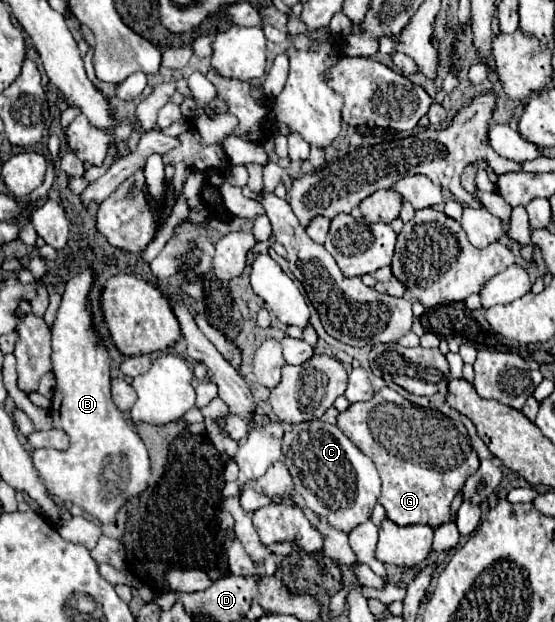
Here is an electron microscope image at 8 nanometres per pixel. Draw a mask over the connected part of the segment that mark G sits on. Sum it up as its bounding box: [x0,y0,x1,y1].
[336,387,478,529]

